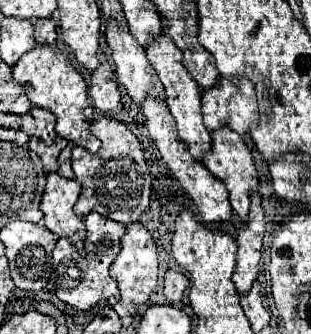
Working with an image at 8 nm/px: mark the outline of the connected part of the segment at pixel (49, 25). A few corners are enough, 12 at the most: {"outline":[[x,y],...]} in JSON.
{"outline":[[35,19],[33,27],[37,45],[57,41],[53,19]]}

